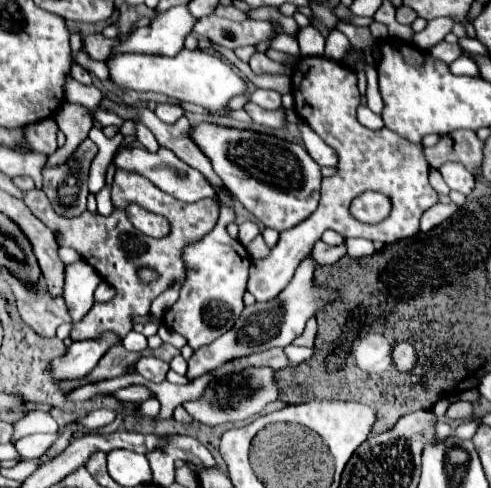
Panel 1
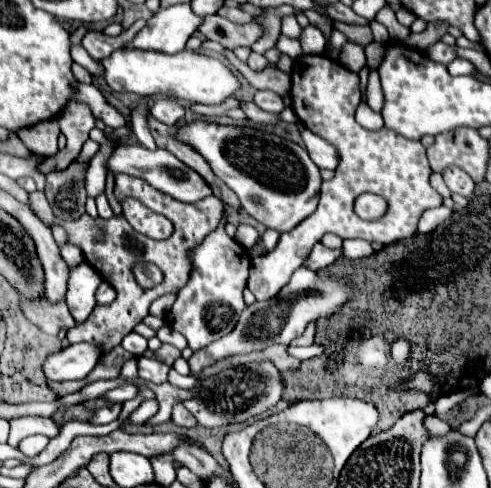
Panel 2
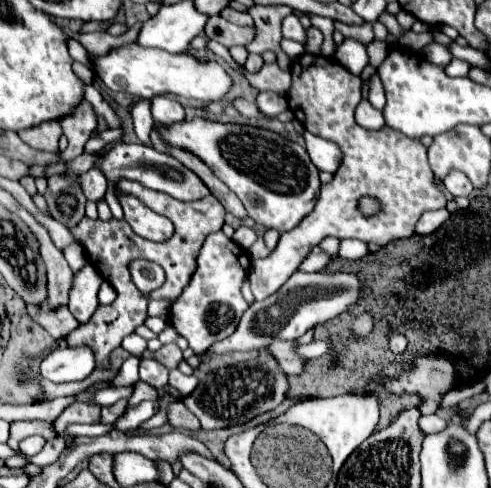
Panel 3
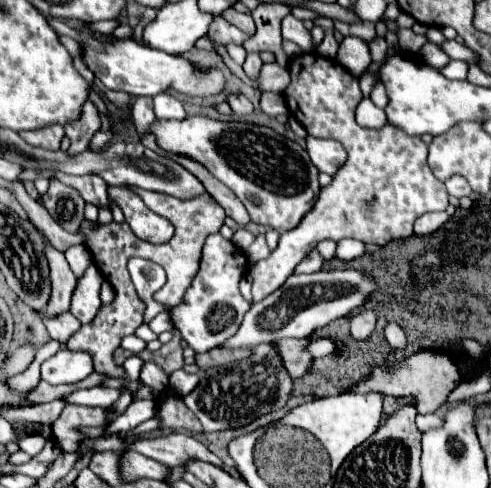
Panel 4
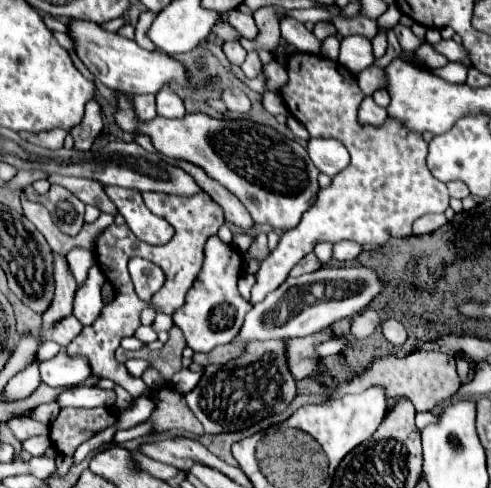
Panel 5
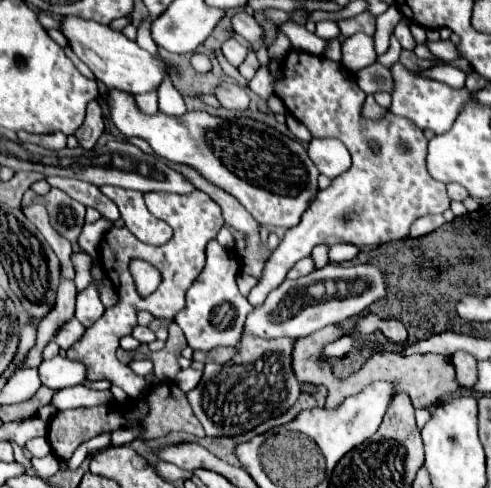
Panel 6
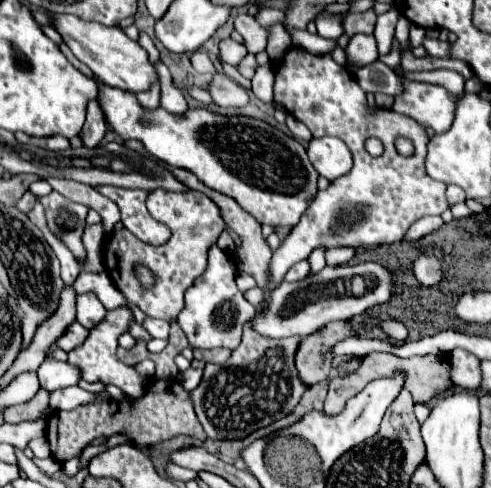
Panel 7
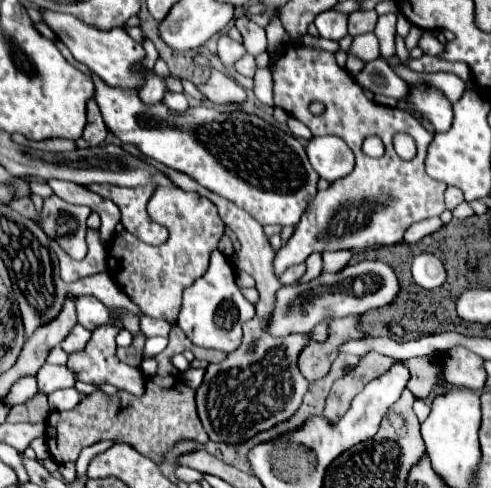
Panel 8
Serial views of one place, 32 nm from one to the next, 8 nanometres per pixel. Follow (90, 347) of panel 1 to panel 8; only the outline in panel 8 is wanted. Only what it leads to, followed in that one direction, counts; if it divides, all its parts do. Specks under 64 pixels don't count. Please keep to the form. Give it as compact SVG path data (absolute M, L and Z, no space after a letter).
M44 364L36 380L38 380L38 392L44 392L46 396L60 388L72 388L76 382L72 372L68 372L68 366L54 366L54 364Z

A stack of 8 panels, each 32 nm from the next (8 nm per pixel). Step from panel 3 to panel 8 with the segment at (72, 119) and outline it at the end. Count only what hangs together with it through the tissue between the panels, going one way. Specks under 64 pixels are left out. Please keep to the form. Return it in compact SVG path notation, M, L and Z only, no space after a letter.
M94 100L86 102L86 110L88 110L88 124L84 128L84 140L90 146L98 146L98 144L102 144L106 140L108 130L106 130L106 124L104 124L102 114L100 114L100 110L98 110Z

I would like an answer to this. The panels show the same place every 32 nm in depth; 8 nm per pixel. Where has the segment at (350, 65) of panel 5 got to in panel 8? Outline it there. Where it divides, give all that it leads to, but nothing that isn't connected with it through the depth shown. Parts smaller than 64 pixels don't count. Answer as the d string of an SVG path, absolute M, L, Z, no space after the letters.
M370 32L370 34L356 36L354 42L352 42L352 48L350 48L350 54L362 58L364 62L372 62L372 60L380 58L380 48L378 48L376 34Z

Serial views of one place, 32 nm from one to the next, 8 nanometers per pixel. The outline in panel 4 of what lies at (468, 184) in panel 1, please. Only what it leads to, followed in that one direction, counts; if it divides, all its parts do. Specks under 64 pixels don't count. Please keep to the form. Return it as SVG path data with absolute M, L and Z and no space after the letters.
M454 176L452 180L446 180L446 188L448 188L448 194L450 196L456 196L456 198L462 198L462 196L470 196L472 190L468 188L468 182L466 180L460 180L460 176Z

